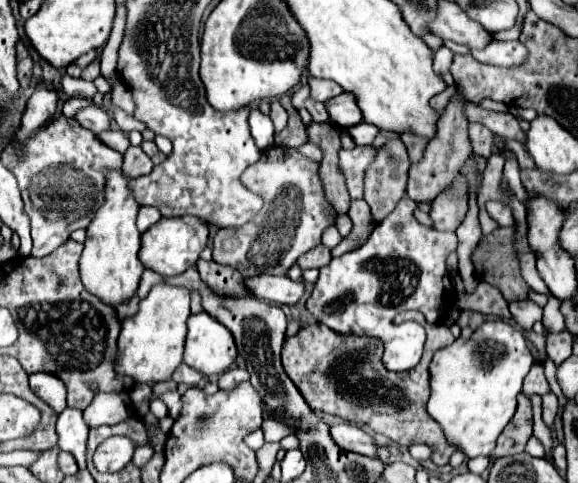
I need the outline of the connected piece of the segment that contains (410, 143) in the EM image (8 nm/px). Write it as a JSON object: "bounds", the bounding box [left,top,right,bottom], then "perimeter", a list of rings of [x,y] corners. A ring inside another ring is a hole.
{"bounds":[401,132,427,162],"perimeter":[[[409,132],[403,134],[401,140],[405,142],[405,146],[407,146],[407,150],[409,150],[411,162],[419,162],[419,160],[421,160],[421,154],[423,154],[423,150],[425,150],[425,146],[427,146],[427,140],[425,140],[425,138],[419,138],[419,136],[413,136],[413,134],[409,134]]]}

